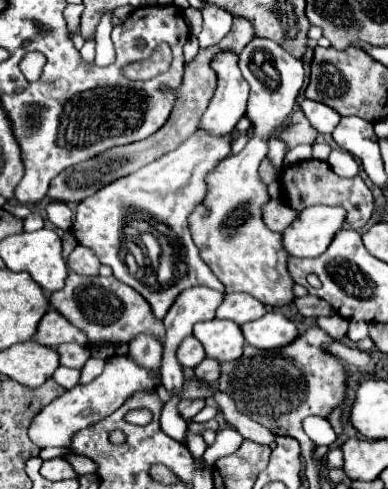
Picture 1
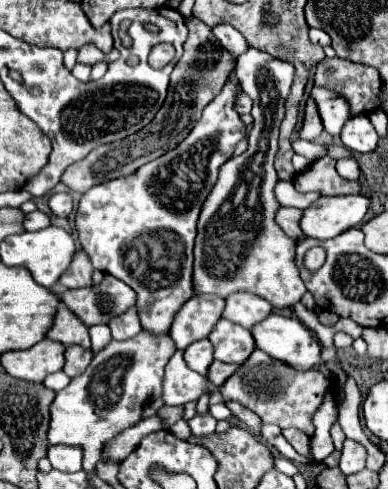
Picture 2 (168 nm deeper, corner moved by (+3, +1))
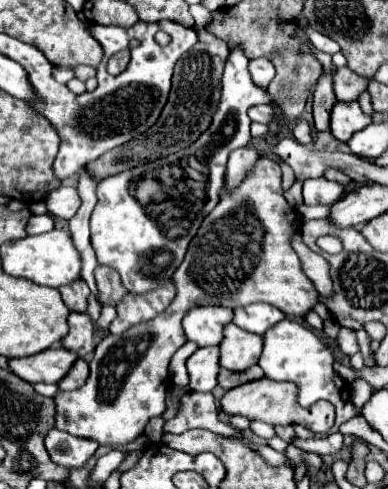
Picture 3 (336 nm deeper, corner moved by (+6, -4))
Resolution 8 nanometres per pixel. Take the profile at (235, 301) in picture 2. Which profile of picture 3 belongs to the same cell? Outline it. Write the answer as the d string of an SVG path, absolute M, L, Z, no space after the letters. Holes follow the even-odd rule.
M253 303L241 309L235 309L235 319L233 323L249 333L257 333L263 335L269 327L273 327L275 323L283 321L287 315L281 313L277 307L273 305L265 305L265 303Z

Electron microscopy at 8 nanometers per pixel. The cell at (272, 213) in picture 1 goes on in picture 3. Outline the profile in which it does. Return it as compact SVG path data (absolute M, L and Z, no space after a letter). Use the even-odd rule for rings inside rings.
M299 223L299 229L297 229L297 235L293 237L293 249L297 251L297 255L301 259L305 275L315 281L315 289L323 297L329 297L333 293L333 281L331 281L331 275L329 275L329 263L319 253L313 253L313 251L309 251L305 247L305 243L301 241L301 223Z

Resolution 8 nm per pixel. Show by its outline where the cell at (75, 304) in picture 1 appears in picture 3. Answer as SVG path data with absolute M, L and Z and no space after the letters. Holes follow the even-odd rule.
M97 265L95 269L95 279L97 279L97 287L99 287L99 299L105 305L117 305L121 301L121 297L127 293L127 289L121 283L121 277L115 269L105 267L105 265Z

